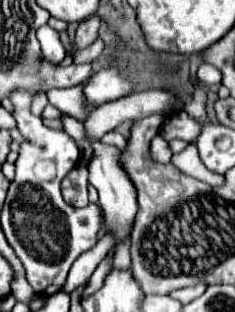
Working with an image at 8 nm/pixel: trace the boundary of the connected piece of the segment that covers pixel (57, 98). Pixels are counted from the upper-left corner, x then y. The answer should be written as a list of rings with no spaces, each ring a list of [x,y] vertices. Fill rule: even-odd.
[[[84,85],[70,87],[70,89],[50,89],[48,91],[48,101],[56,109],[60,109],[60,111],[64,111],[64,113],[80,119],[80,121],[84,121],[88,111],[90,111],[90,107],[86,107],[86,101],[84,101],[84,95],[82,95],[82,87]]]

